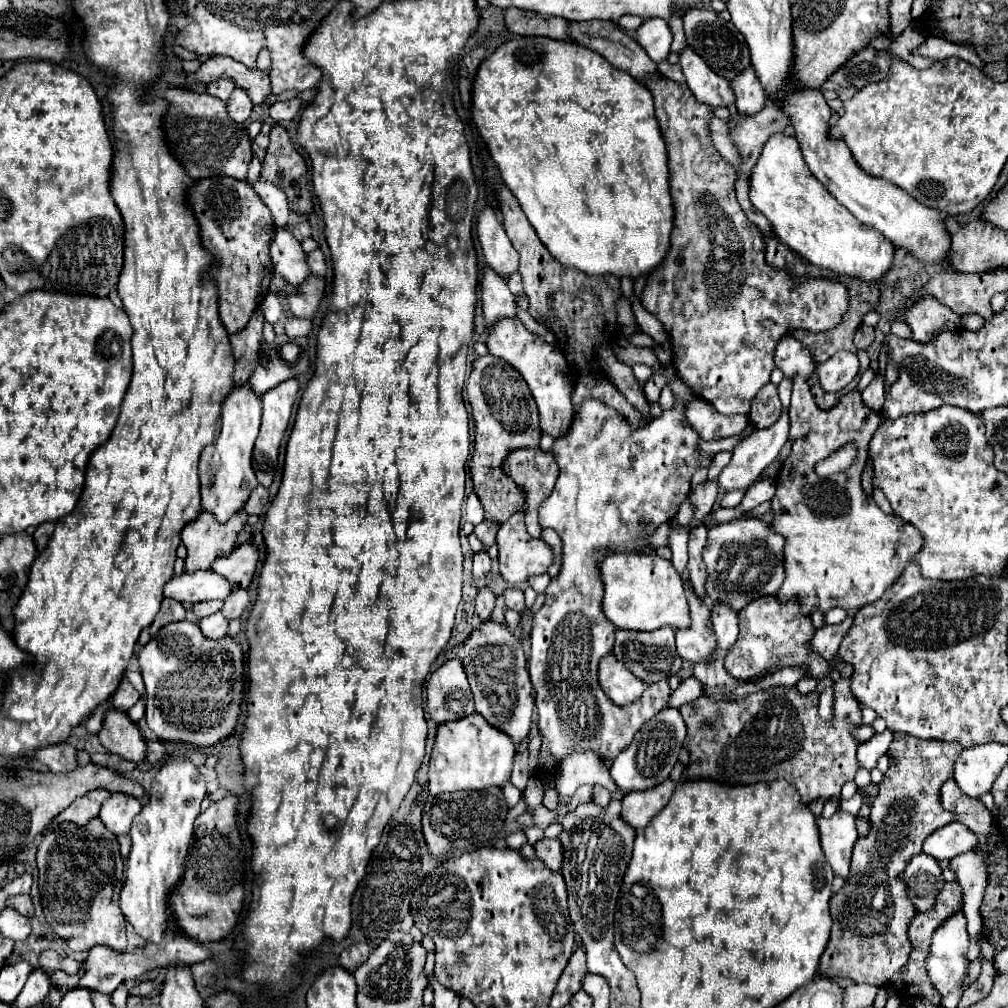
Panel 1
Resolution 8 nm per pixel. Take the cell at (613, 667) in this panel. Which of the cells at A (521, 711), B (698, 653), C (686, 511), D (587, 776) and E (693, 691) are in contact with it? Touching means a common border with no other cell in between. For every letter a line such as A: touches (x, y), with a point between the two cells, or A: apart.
A: apart
B: apart
C: apart
D: apart
E: apart

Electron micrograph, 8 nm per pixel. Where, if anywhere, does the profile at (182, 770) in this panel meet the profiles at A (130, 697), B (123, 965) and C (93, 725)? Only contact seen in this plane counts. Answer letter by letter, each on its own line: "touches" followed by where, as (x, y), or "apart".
A: apart
B: touches (159, 941)
C: apart

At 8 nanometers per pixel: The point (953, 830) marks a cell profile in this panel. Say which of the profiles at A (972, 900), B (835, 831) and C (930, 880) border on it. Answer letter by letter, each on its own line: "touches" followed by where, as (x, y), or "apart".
A: touches (961, 853)
B: apart
C: touches (930, 855)

